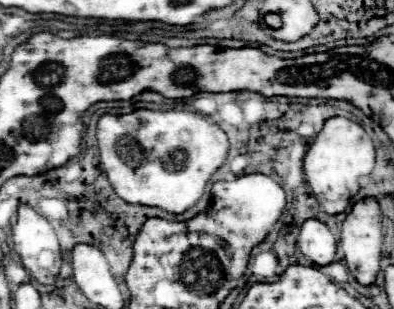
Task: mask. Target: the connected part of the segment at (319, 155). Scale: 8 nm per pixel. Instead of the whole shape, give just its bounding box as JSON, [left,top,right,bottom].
[305,117,375,215]

